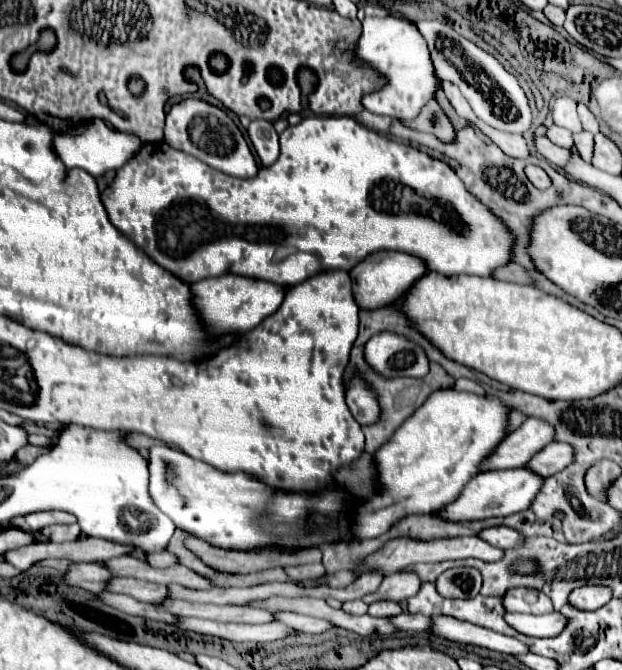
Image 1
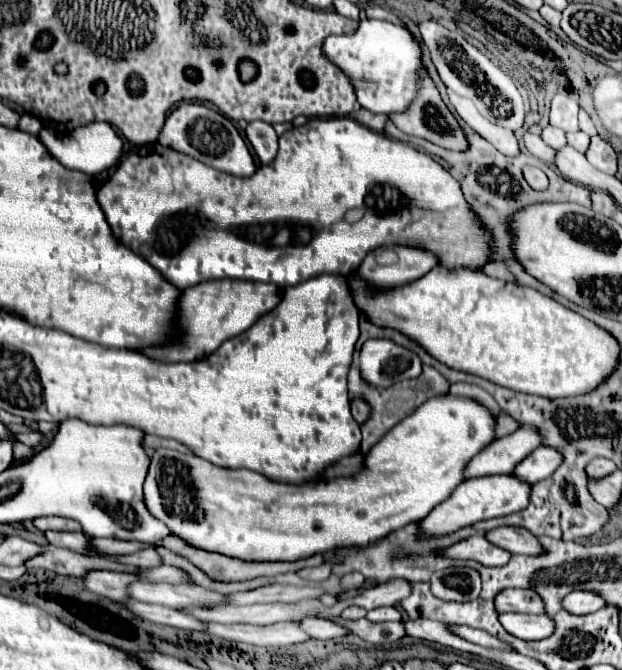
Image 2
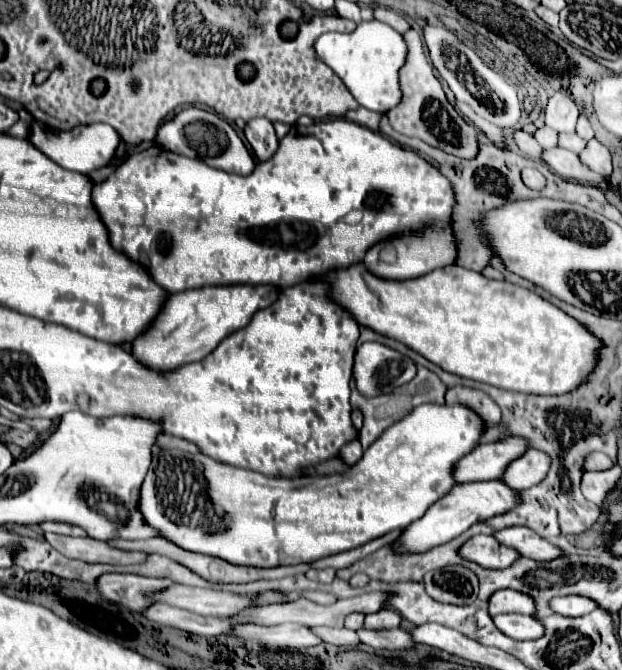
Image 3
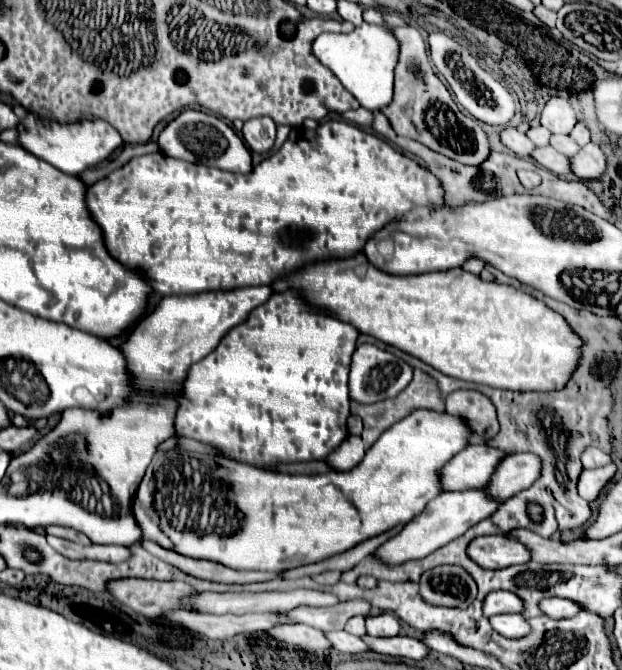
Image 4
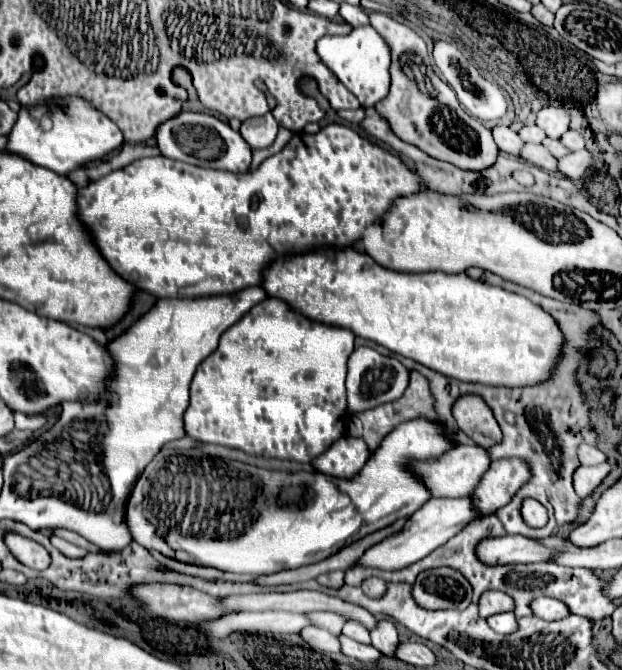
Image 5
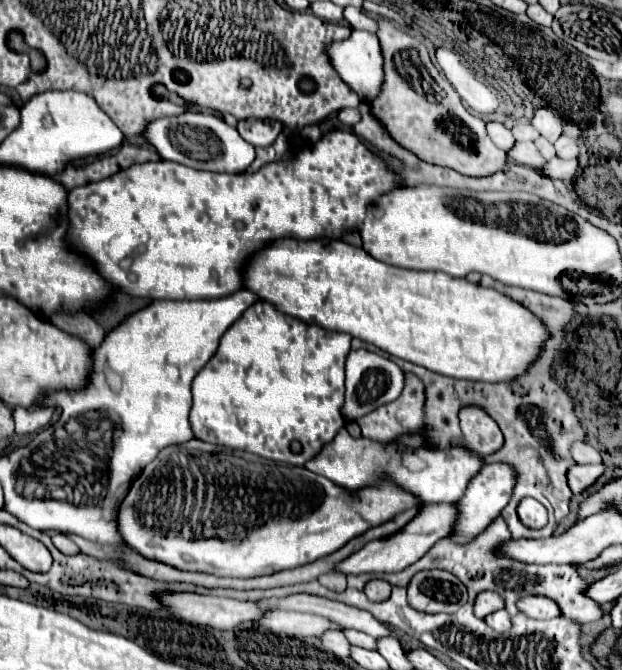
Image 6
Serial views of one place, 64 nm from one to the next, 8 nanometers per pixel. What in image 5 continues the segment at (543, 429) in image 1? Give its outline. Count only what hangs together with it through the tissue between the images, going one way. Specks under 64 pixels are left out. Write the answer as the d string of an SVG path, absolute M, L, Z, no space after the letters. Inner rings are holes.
M474 444L474 446L456 446L448 452L448 456L418 464L418 468L414 468L414 472L422 476L424 484L430 488L432 496L456 498L456 496L468 496L476 488L476 484L482 480L484 472L490 468L490 464L492 464L492 460L490 460L488 450L478 448Z

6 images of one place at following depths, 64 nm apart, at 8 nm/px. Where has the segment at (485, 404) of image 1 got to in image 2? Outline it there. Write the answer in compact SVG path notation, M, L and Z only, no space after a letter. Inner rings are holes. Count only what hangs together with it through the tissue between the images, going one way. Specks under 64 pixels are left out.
M436 396L426 400L420 408L416 408L416 412L412 412L410 416L406 416L400 424L396 424L396 428L392 428L392 432L388 432L388 436L384 436L384 440L380 440L380 444L376 444L376 448L372 448L366 454L366 468L350 478L336 478L336 480L318 480L318 482L308 482L308 484L282 484L282 482L274 482L268 480L262 474L256 474L252 470L228 470L228 468L220 468L214 466L206 460L200 460L198 456L190 454L190 452L178 452L178 450L168 450L168 448L158 448L152 456L152 464L150 464L150 472L146 476L146 484L144 484L144 498L146 498L146 506L148 510L160 518L162 522L168 524L168 528L172 530L174 536L184 538L188 544L196 546L196 548L204 548L204 550L212 550L212 552L220 552L232 558L242 558L242 560L300 560L312 554L322 554L326 550L332 548L342 548L342 546L364 546L368 542L374 542L386 534L390 534L392 530L398 530L410 522L418 522L424 516L428 516L428 512L432 512L432 508L436 508L436 504L444 502L454 488L458 488L464 482L464 470L468 466L468 462L482 452L486 446L490 446L496 440L496 416L492 416L492 412L488 412L488 408L476 404L474 400L468 400L464 396Z

